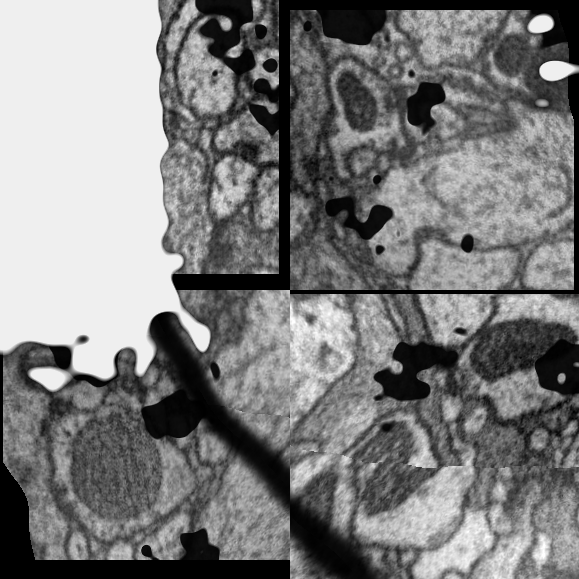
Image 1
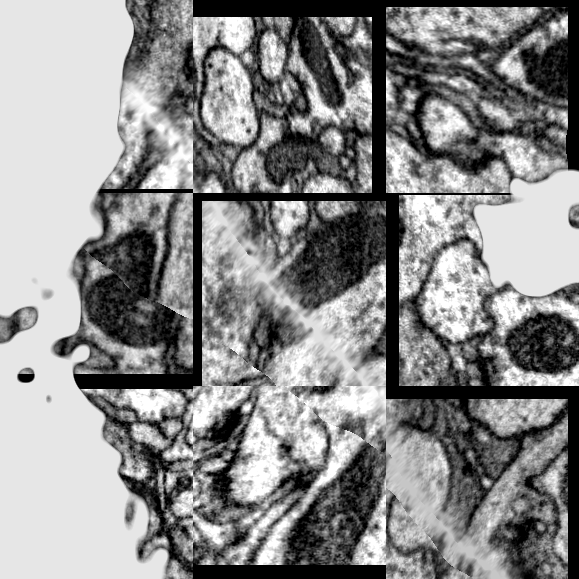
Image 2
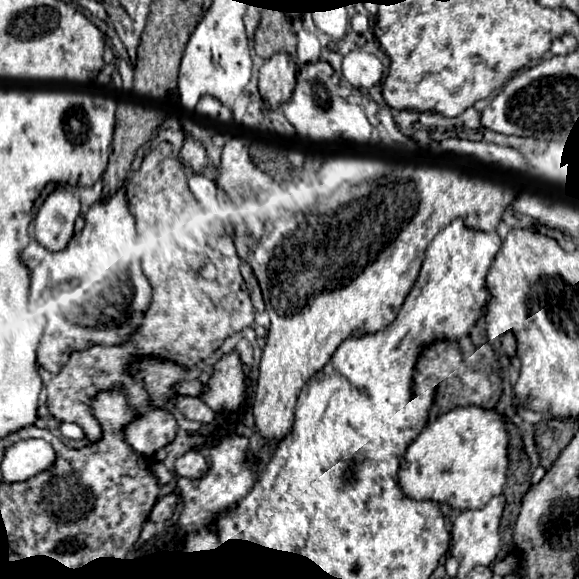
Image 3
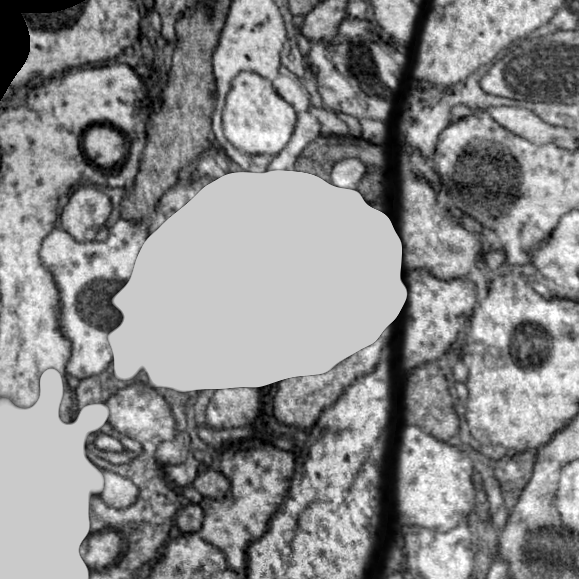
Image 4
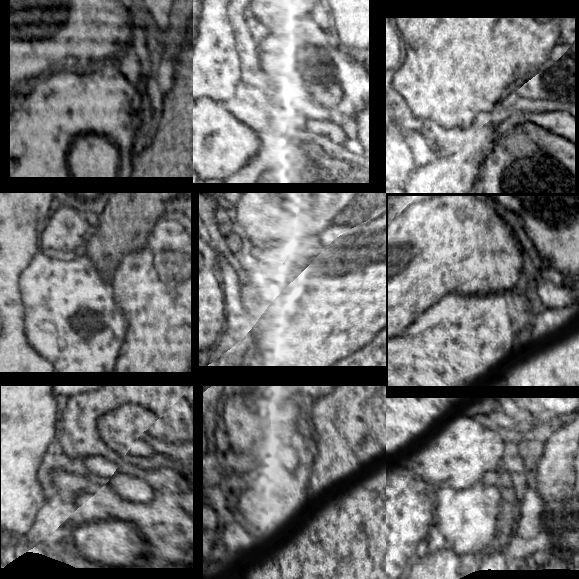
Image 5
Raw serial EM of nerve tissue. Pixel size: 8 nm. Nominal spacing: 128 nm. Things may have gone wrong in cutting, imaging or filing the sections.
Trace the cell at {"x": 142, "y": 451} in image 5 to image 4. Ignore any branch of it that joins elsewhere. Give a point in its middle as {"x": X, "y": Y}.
{"x": 106, "y": 443}

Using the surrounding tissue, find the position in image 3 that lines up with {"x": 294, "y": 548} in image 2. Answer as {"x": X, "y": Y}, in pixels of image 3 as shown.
{"x": 307, "y": 520}

